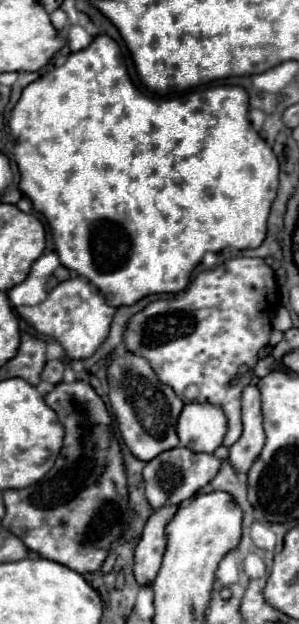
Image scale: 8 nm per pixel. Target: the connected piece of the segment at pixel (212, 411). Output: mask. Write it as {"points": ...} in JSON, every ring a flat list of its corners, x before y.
{"points":[[187,403,179,415,177,433,183,447,213,453,227,433,227,417,219,405]]}

